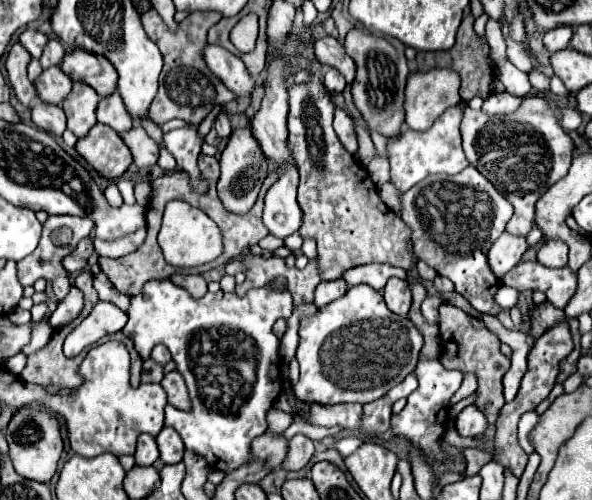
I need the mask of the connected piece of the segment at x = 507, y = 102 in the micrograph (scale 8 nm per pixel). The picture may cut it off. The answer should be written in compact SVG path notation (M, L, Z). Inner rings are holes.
M500 92L500 94L492 94L490 98L484 100L482 104L482 110L486 114L496 114L496 116L504 116L504 114L510 114L516 110L516 106L520 106L522 98L516 98L516 96L510 96L508 92Z

